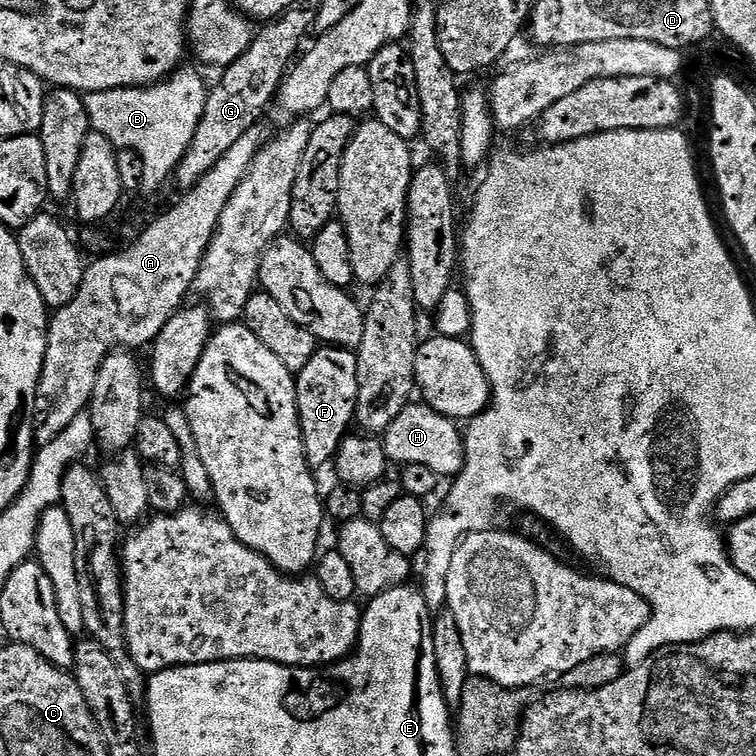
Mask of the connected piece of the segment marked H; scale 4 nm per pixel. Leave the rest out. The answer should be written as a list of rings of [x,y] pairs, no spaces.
[[[412,402],[382,433],[384,452],[393,465],[417,464],[429,468],[436,476],[456,478],[464,470],[464,437],[461,429],[456,428],[459,428],[457,421],[436,413],[424,402]]]

